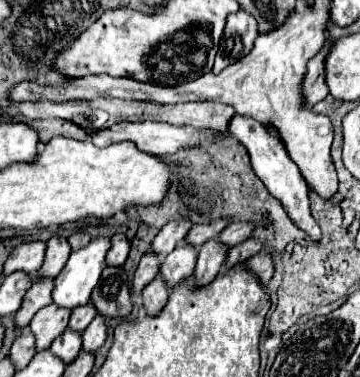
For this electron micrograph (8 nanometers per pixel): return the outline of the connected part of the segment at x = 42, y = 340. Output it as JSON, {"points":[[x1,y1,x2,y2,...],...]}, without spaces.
{"points":[[50,304,38,310,38,314,30,322,30,330,36,336,36,348,46,350,50,348,52,340,66,330,72,310,58,310,58,306]]}

